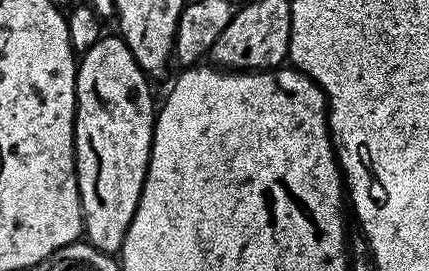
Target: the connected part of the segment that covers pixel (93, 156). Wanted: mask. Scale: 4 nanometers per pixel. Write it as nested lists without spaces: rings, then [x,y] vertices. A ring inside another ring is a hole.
[[[103,35],[101,40],[81,53],[77,61],[78,80],[74,84],[74,92],[78,96],[78,106],[74,113],[74,163],[78,166],[82,227],[89,244],[107,254],[121,253],[128,226],[136,214],[150,165],[150,147],[156,119],[156,100],[154,104],[150,84],[146,81],[149,80],[147,73],[136,62],[121,35],[113,35]]]

